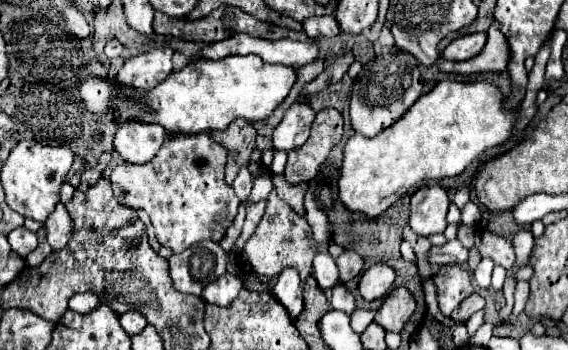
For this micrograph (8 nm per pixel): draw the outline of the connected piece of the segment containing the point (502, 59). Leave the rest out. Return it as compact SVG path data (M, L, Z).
M494 22L488 28L488 40L482 52L470 60L464 62L450 62L450 60L440 60L440 70L442 72L456 72L456 74L474 74L474 72L502 72L506 70L510 62L510 46L506 42L506 36L500 28L498 22Z

